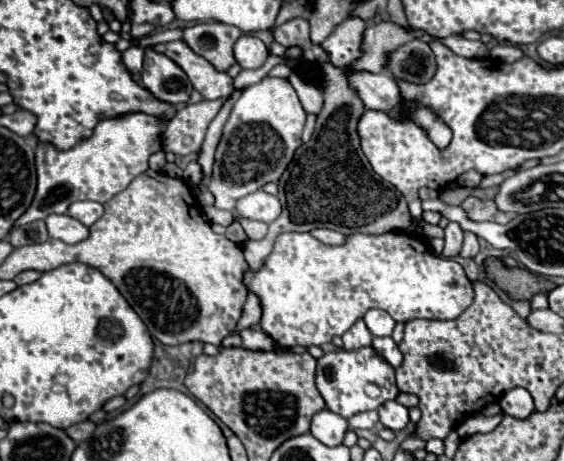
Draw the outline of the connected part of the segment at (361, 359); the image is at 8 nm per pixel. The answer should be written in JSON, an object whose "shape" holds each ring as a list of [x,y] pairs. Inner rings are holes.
{"shape":[[[361,347],[357,351],[335,351],[325,353],[321,359],[317,359],[317,387],[319,393],[325,399],[325,405],[329,411],[349,419],[355,413],[377,409],[389,399],[397,399],[399,389],[395,385],[395,371],[393,367],[373,349],[373,347]],[[373,383],[381,389],[379,397],[371,399],[365,393],[365,385]]]}

